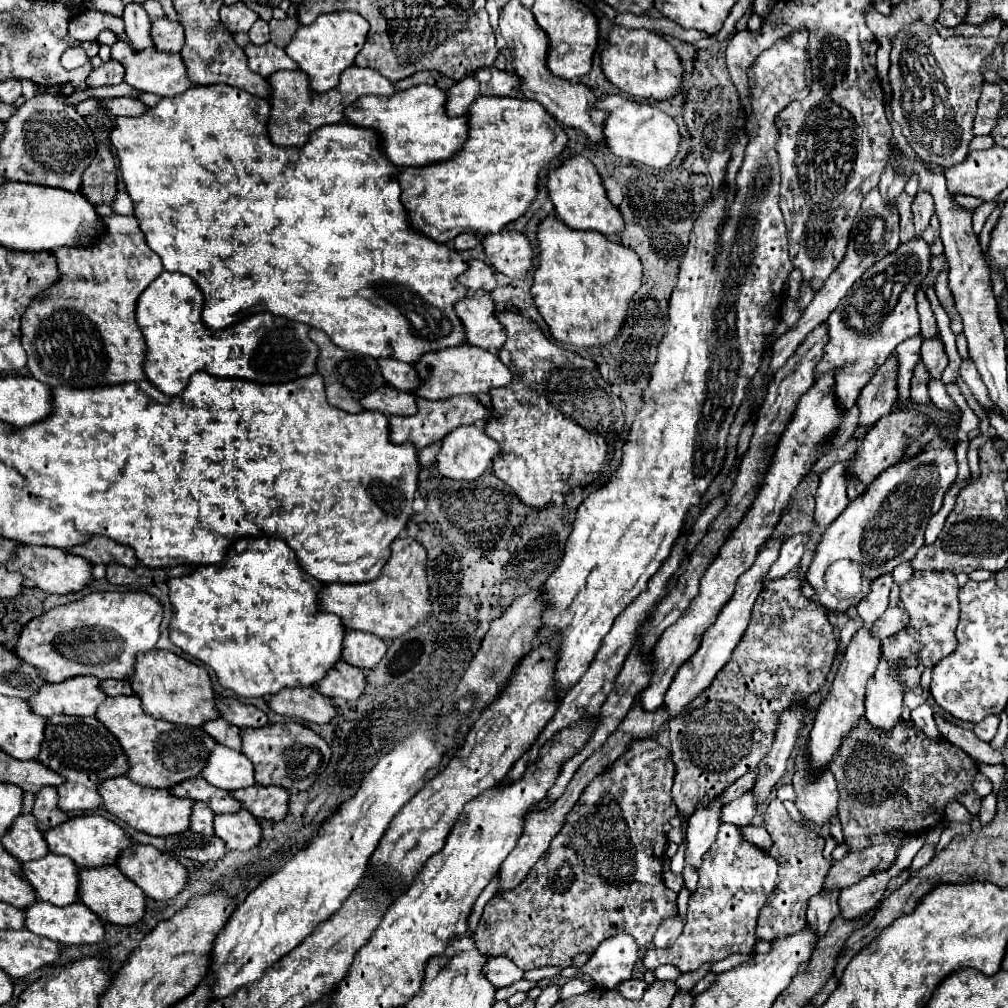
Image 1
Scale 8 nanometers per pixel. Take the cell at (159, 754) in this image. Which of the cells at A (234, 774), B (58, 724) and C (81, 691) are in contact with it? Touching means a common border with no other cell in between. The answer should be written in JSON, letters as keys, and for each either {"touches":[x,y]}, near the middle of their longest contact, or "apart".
{"A":{"touches":[208,760]},"B":{"touches":[119,742]},"C":{"touches":[99,705]}}

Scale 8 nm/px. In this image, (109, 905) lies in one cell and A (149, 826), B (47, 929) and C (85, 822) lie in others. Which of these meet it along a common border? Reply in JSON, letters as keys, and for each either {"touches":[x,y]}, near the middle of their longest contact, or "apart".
{"A":"apart","B":{"touches":[92,911]},"C":{"touches":[98,867]}}

